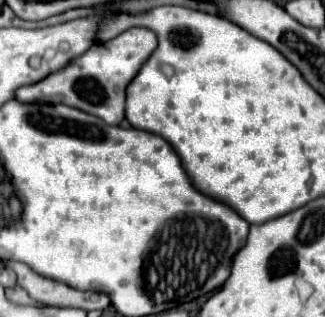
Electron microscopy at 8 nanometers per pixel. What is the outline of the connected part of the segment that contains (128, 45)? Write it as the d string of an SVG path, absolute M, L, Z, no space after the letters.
M146 27L126 29L124 33L120 33L110 41L92 45L88 53L68 63L64 69L38 81L36 85L20 87L16 91L16 99L22 103L64 103L84 113L96 115L104 119L108 125L120 125L120 121L124 119L126 87L136 77L136 73L140 71L144 61L148 61L148 57L154 53L156 47L158 37L154 31Z

